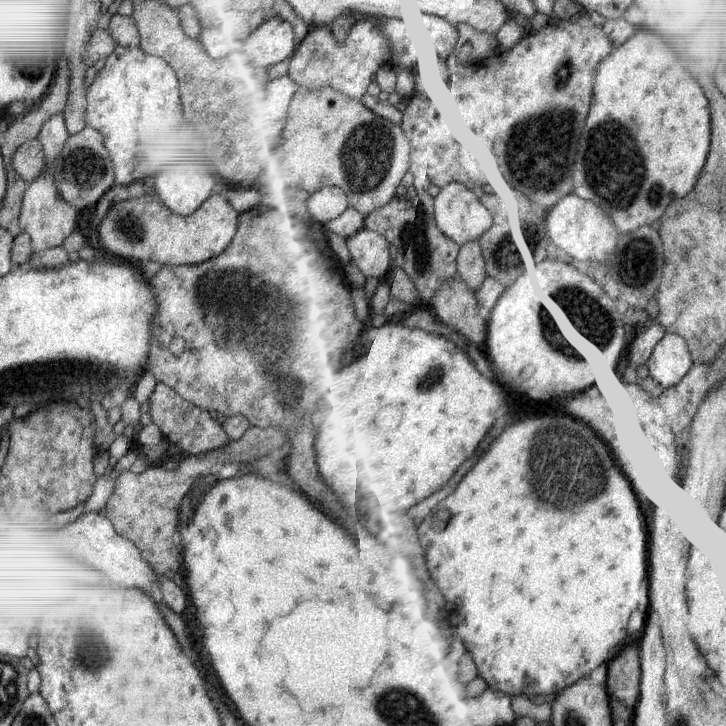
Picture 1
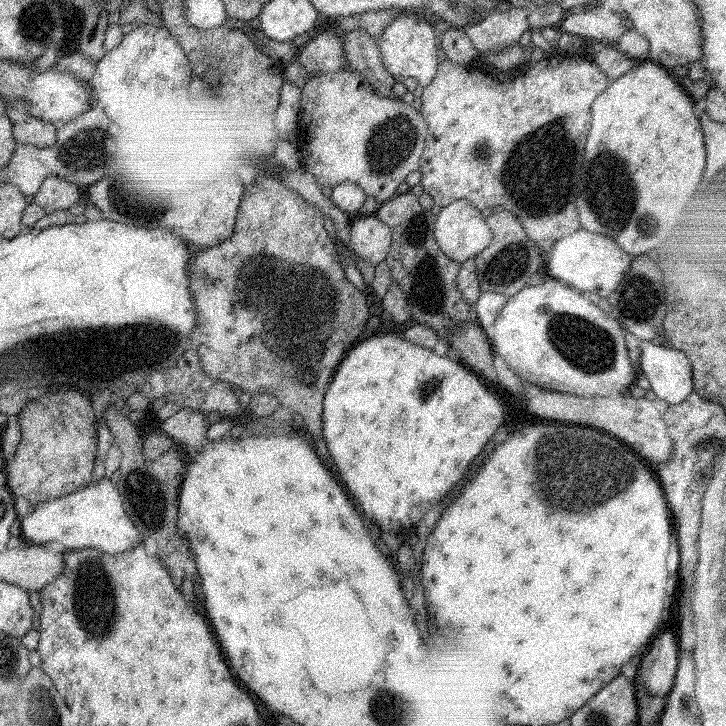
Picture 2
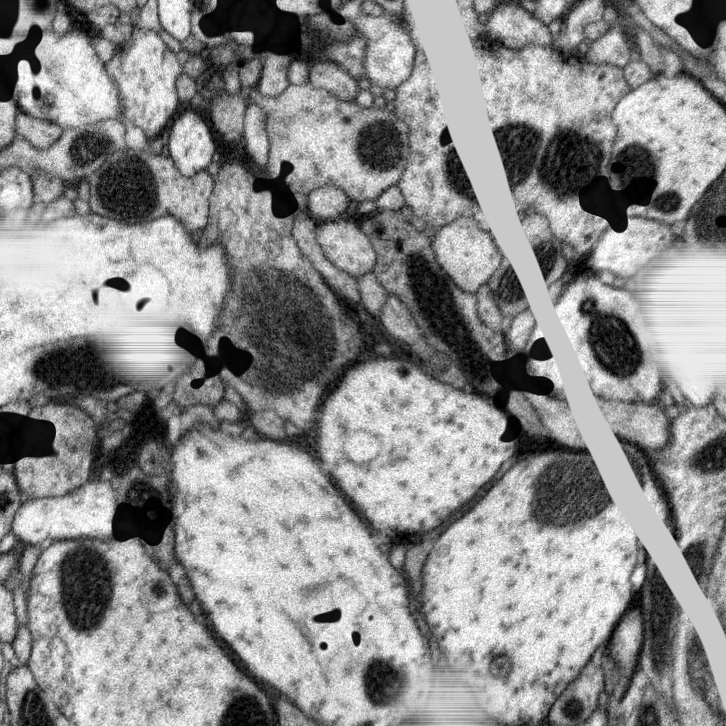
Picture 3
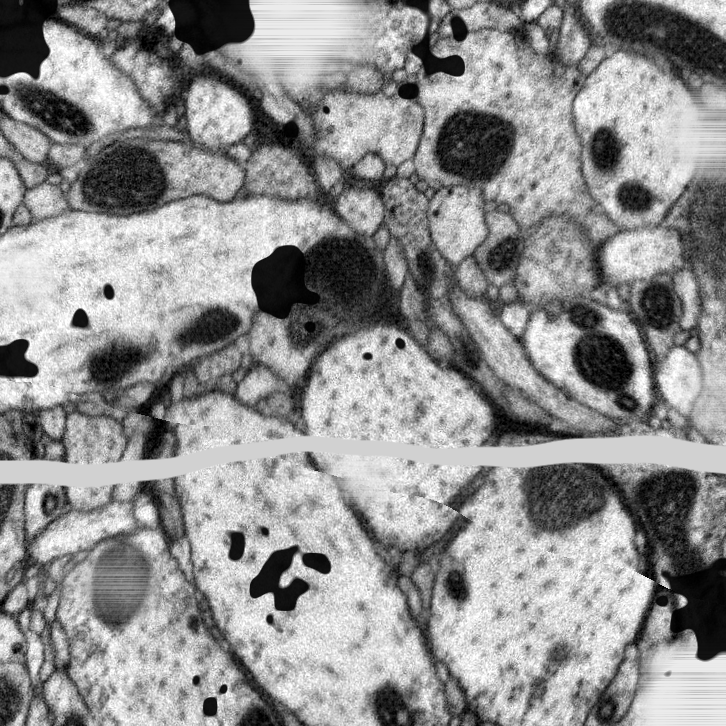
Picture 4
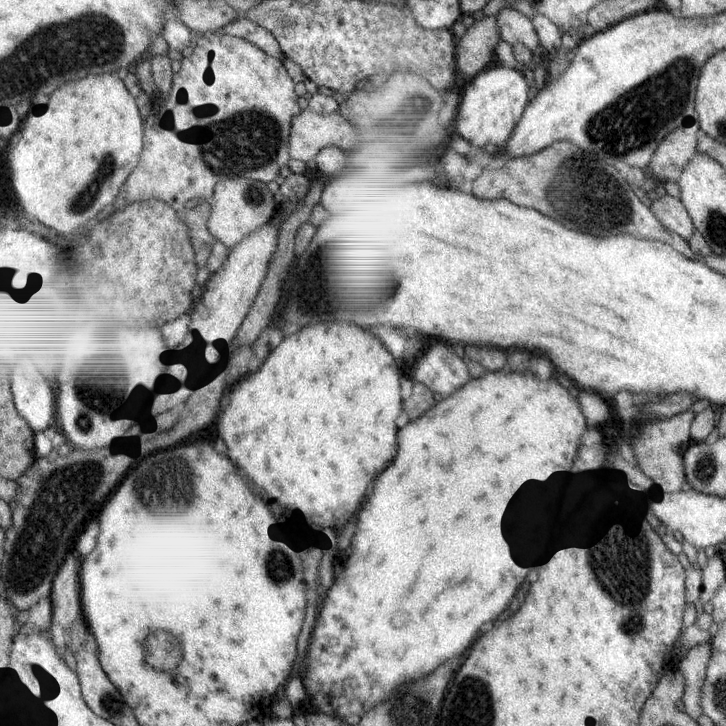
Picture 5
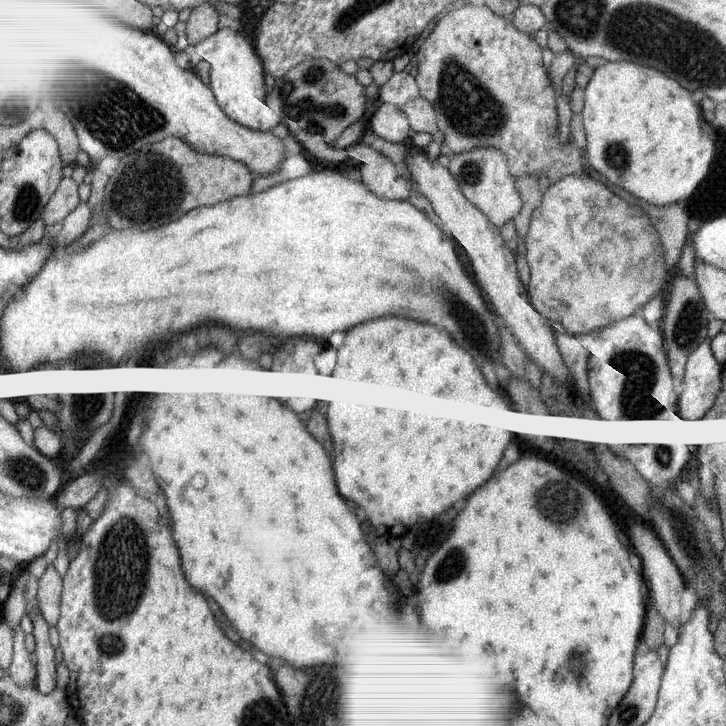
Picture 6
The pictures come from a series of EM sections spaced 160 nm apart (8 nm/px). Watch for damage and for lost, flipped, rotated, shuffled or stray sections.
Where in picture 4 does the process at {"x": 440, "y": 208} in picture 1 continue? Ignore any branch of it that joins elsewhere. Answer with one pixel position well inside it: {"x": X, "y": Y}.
{"x": 455, "y": 218}

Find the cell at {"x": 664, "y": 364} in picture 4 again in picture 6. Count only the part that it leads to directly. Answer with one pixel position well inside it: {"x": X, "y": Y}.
{"x": 701, "y": 384}

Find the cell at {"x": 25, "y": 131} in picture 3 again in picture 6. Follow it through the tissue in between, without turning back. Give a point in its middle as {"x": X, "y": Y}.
{"x": 55, "y": 122}

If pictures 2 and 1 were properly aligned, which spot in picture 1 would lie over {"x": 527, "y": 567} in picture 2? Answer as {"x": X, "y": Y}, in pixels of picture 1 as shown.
{"x": 517, "y": 555}

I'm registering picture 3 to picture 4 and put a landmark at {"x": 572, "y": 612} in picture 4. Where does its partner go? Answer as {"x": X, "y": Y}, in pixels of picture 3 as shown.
{"x": 548, "y": 601}

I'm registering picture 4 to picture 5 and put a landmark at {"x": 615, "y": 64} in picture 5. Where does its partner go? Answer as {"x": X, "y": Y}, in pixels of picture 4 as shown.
{"x": 83, "y": 66}

